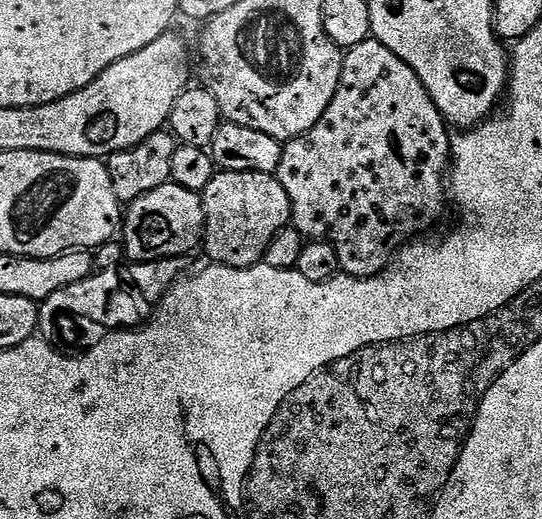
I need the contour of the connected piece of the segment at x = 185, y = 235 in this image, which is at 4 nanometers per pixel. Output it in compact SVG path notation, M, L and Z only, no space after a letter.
M172 182L151 190L151 194L143 194L134 204L128 205L123 216L123 243L125 255L130 261L149 264L152 260L176 261L177 256L185 256L202 247L205 235L205 205L202 197L191 190L183 190L183 186Z

